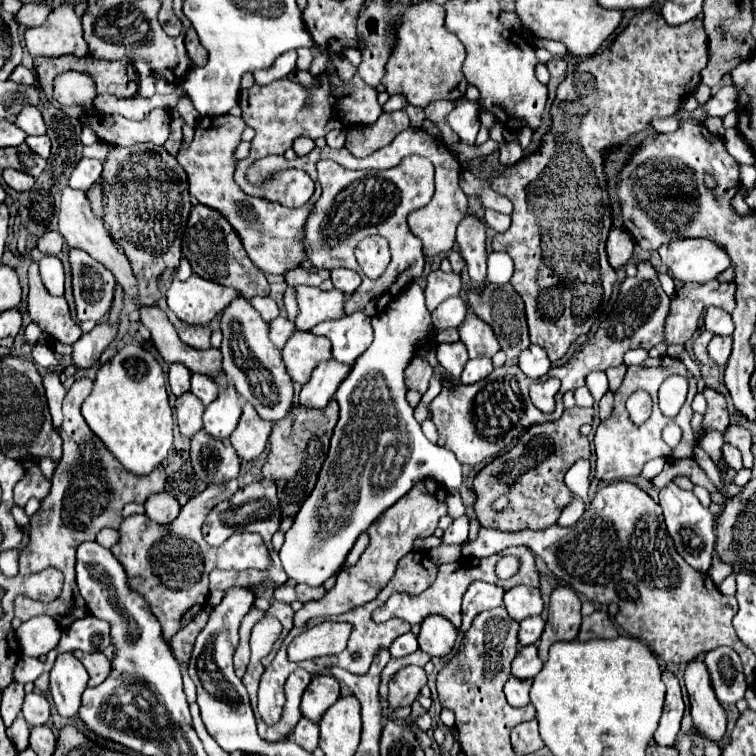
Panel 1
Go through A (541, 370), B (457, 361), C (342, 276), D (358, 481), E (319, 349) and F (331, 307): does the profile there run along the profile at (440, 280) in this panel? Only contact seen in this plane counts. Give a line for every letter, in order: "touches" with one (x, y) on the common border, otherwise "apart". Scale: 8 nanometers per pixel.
A: apart
B: apart
C: apart
D: touches (425, 302)
E: apart
F: apart

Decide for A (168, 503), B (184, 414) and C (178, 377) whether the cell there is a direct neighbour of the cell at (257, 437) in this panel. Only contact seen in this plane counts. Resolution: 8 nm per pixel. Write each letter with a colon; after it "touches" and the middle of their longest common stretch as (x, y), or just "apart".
A: apart
B: apart
C: apart

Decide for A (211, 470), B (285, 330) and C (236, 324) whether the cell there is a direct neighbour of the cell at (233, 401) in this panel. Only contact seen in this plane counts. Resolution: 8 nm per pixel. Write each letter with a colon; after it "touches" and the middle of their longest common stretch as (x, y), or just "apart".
A: touches (212, 436)
B: apart
C: touches (237, 391)

